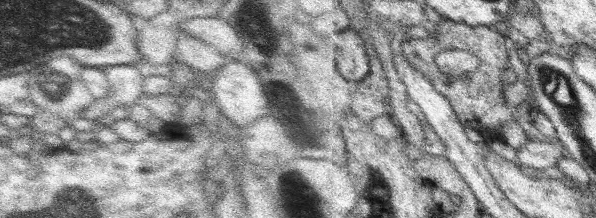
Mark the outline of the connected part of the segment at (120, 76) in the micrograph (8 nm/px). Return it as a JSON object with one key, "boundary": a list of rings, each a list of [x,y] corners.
{"boundary":[[[115,65],[105,68],[109,85],[109,94],[104,99],[95,100],[85,113],[83,119],[96,121],[121,105],[132,107],[143,94],[146,78],[135,65]]]}

